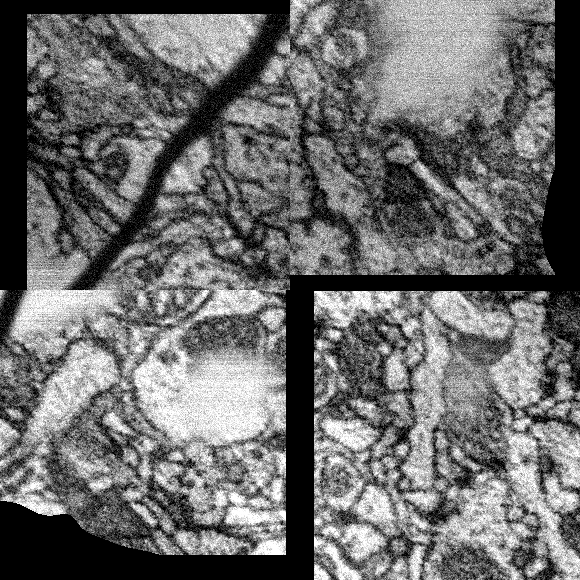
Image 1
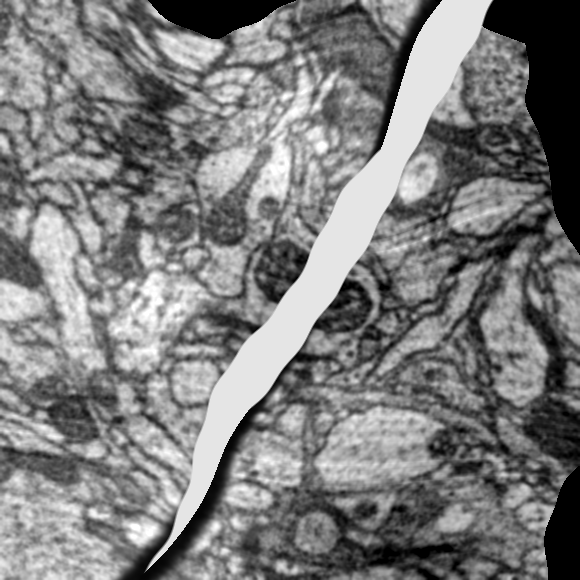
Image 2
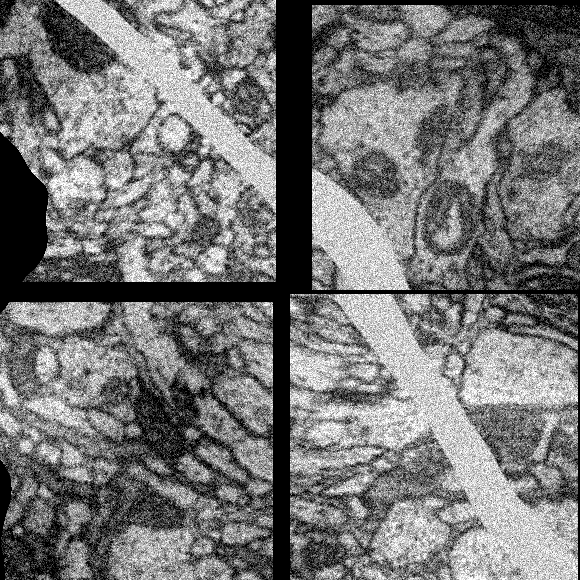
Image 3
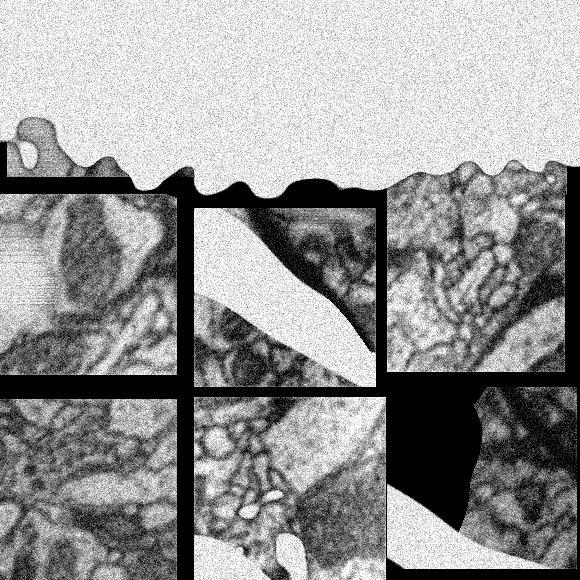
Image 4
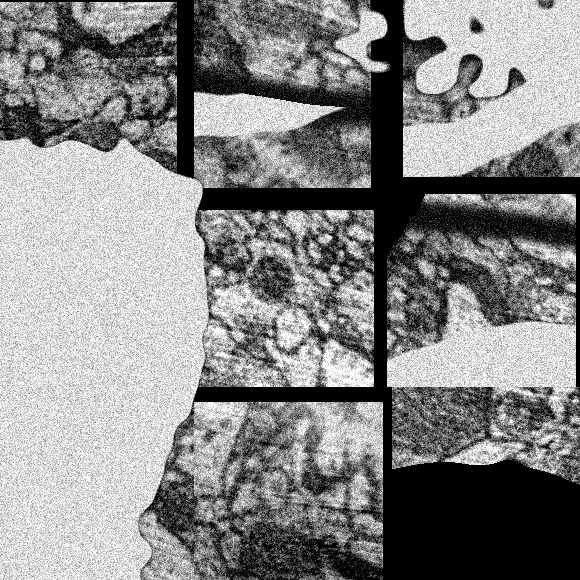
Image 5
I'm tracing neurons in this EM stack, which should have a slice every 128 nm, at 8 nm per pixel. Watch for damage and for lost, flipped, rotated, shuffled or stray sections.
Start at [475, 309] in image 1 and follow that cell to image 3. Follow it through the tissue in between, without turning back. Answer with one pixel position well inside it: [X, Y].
[52, 317]

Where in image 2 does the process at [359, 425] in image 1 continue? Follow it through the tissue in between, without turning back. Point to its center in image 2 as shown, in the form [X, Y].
[100, 171]

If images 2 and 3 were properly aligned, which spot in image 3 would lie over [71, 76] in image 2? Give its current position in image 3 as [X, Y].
[196, 73]

